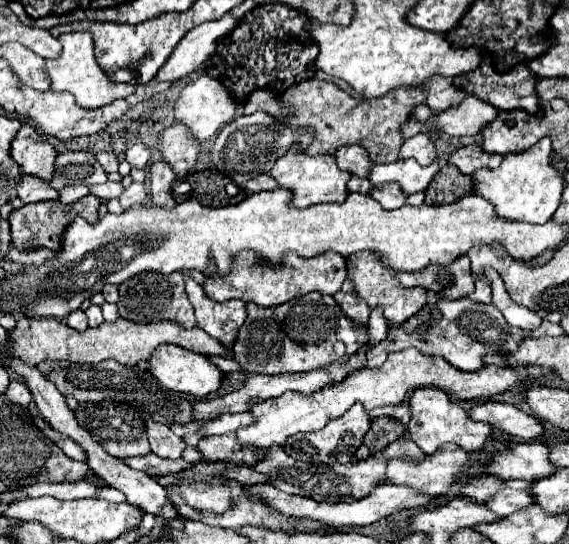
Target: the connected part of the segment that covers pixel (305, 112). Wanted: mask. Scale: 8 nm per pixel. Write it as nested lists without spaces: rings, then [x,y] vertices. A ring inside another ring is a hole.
[[[308,79],[292,85],[282,93],[282,101],[296,107],[294,115],[286,123],[294,127],[312,127],[314,141],[306,147],[308,155],[336,153],[344,145],[360,145],[376,163],[398,161],[398,151],[404,141],[402,125],[408,121],[412,109],[426,101],[424,87],[412,87],[408,91],[390,91],[380,99],[354,99],[338,85],[320,79]]]

